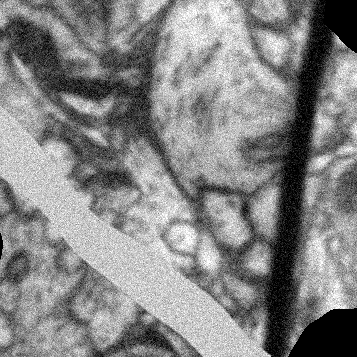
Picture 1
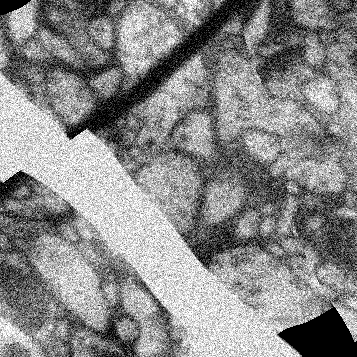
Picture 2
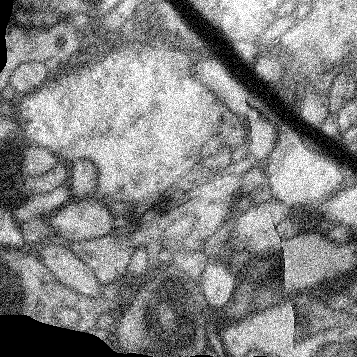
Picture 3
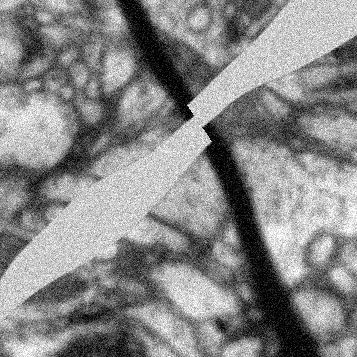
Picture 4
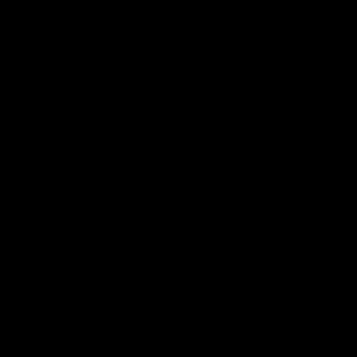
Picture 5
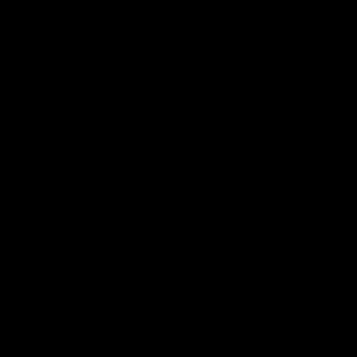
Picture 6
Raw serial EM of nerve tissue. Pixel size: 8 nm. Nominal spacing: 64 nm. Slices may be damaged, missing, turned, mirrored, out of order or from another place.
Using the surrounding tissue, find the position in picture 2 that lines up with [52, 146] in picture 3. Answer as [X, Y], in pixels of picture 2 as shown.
[119, 36]

